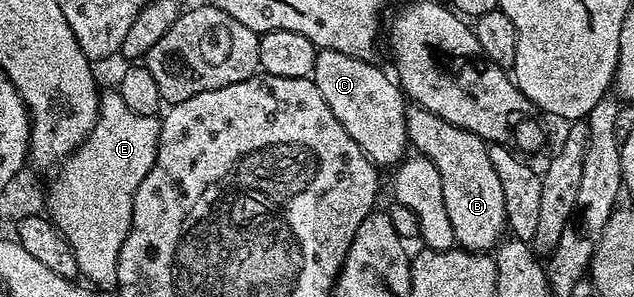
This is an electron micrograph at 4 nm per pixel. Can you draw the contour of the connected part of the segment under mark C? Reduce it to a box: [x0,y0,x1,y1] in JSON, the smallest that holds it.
[311,50,409,168]

